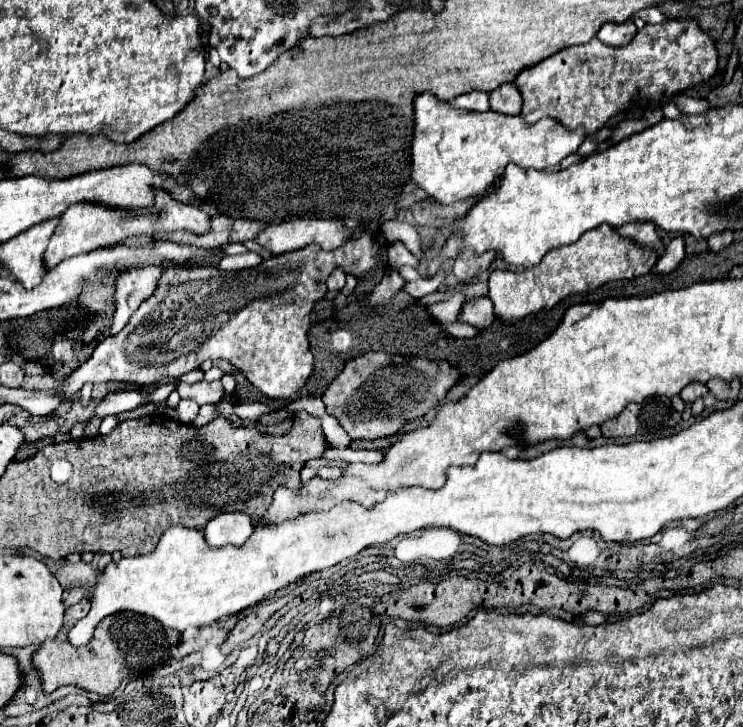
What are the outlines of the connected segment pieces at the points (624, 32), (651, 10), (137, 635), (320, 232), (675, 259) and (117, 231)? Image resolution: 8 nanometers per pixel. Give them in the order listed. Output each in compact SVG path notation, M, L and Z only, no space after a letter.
M625 21L625 23L605 23L605 27L599 29L597 37L611 47L623 47L625 43L629 43L635 37L637 29L633 25L633 21Z
M647 7L647 9L637 11L637 13L635 13L631 19L643 19L645 23L661 23L661 21L669 19L669 15L661 13L657 7Z
M81 599L77 605L67 607L63 617L63 627L57 633L53 641L45 641L33 655L33 669L39 675L43 693L53 693L57 687L63 685L75 685L87 691L95 691L101 697L109 697L119 683L129 677L129 671L147 669L155 671L161 663L169 659L169 649L177 645L177 631L167 631L157 621L133 615L133 613L121 613L113 615L109 619L103 619L97 625L97 631L93 639L75 649L67 643L67 631L83 619L89 613L89 599Z
M293 219L287 223L267 225L255 241L271 253L299 251L311 243L319 245L323 251L333 251L341 247L351 233L351 229L339 227L339 223L329 219Z
M675 237L675 239L667 245L665 255L657 261L655 269L657 269L659 273L671 273L671 271L673 271L673 269L683 261L683 257L685 257L683 237Z
M153 191L155 203L137 211L123 211L119 207L105 207L103 203L77 203L61 215L61 221L51 235L49 247L45 251L45 265L51 269L63 259L69 259L79 253L89 253L103 247L115 247L117 243L123 243L129 237L149 235L155 237L157 231L191 231L197 235L205 235L209 231L211 215L203 211L201 207L195 207L191 203L181 203L173 199L167 191Z

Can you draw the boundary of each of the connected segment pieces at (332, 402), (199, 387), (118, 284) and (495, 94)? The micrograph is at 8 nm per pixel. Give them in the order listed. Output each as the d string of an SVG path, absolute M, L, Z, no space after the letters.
M365 353L345 363L341 375L327 387L323 403L335 415L351 439L379 439L395 435L407 421L423 417L445 399L445 393L459 381L459 371L447 361L405 359L389 353Z
M199 381L193 385L187 383L177 383L177 391L181 399L193 399L197 405L207 405L207 403L217 403L223 397L223 385L221 381Z
M155 267L155 269L129 271L115 279L115 287L113 287L115 315L113 315L111 335L117 335L129 323L129 317L137 311L141 301L155 291L161 273L163 269Z
M505 83L489 93L491 111L497 111L501 115L517 115L521 111L521 103L521 95L513 83Z

